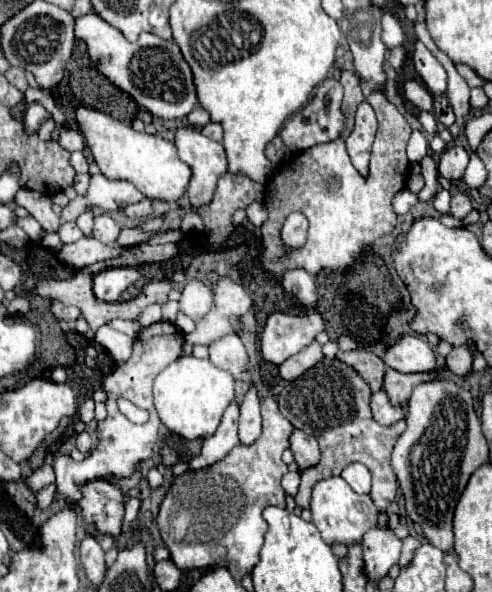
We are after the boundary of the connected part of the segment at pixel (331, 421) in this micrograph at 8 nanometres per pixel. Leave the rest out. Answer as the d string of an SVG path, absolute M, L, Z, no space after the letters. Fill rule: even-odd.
M324 359L312 369L308 369L302 377L288 383L276 397L276 401L280 413L296 429L316 437L322 453L322 459L316 467L302 471L302 483L296 495L296 505L300 509L306 509L310 505L312 487L320 479L340 475L342 469L350 463L362 463L372 473L370 497L376 507L386 509L394 501L398 479L390 467L390 453L394 449L396 439L404 433L406 421L402 419L392 427L378 425L370 413L370 387L350 365L338 359Z

